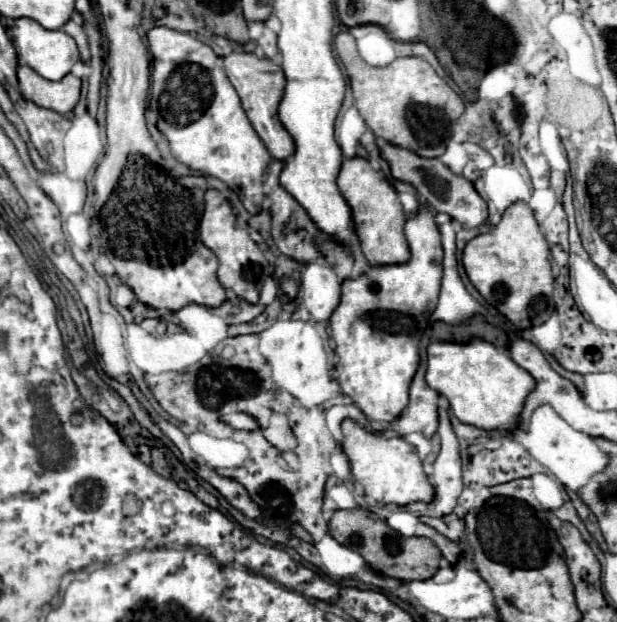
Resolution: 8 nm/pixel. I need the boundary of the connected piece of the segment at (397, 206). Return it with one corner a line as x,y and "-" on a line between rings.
349,158
349,160
343,160
337,186
351,208
355,234
361,242
361,248
369,266
405,264
411,256
405,234
403,234
403,226
407,218
391,182
381,172
375,172
365,158

